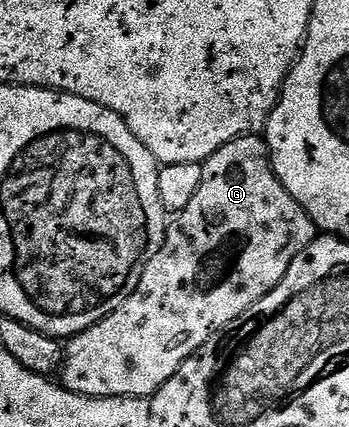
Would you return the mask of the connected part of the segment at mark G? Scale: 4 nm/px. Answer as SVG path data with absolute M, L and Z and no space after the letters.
M259 134L243 135L226 145L222 145L222 149L218 149L210 158L205 159L203 165L202 185L198 185L198 193L194 193L190 205L186 205L186 209L182 209L173 218L176 220L173 223L171 220L167 224L164 244L160 246L160 251L154 257L154 261L150 261L150 265L146 265L146 273L142 273L142 281L138 281L138 289L134 289L134 293L130 297L126 297L126 301L122 301L122 305L118 305L118 309L114 309L114 313L110 313L90 329L86 329L67 340L64 347L64 362L58 372L62 386L67 391L95 399L113 399L114 397L142 399L155 395L159 387L166 381L170 381L170 377L174 377L176 370L215 331L221 331L226 325L230 325L230 321L242 317L242 313L246 313L246 309L250 309L250 305L254 305L262 297L266 297L266 293L273 291L282 281L282 277L286 277L286 269L290 269L294 257L298 257L298 253L302 253L302 249L306 249L306 245L310 245L316 240L318 234L316 224L302 209L302 205L298 205L298 201L294 201L294 197L290 197L290 193L286 193L286 189L278 181L278 177L272 168L272 160L268 157L268 145Z

